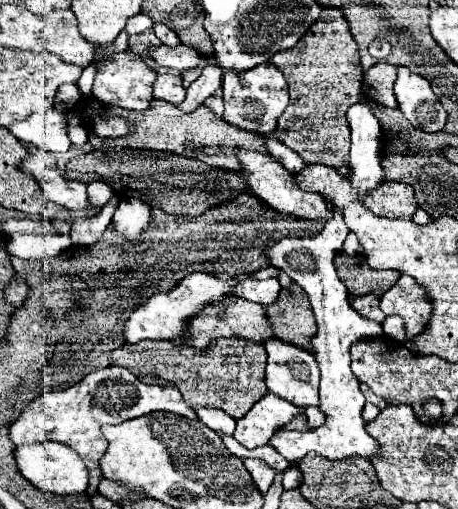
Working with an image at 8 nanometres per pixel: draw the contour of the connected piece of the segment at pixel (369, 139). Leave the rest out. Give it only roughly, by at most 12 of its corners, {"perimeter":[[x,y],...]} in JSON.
{"perimeter":[[367,103],[347,111],[349,181],[365,199],[383,181],[381,125]]}

